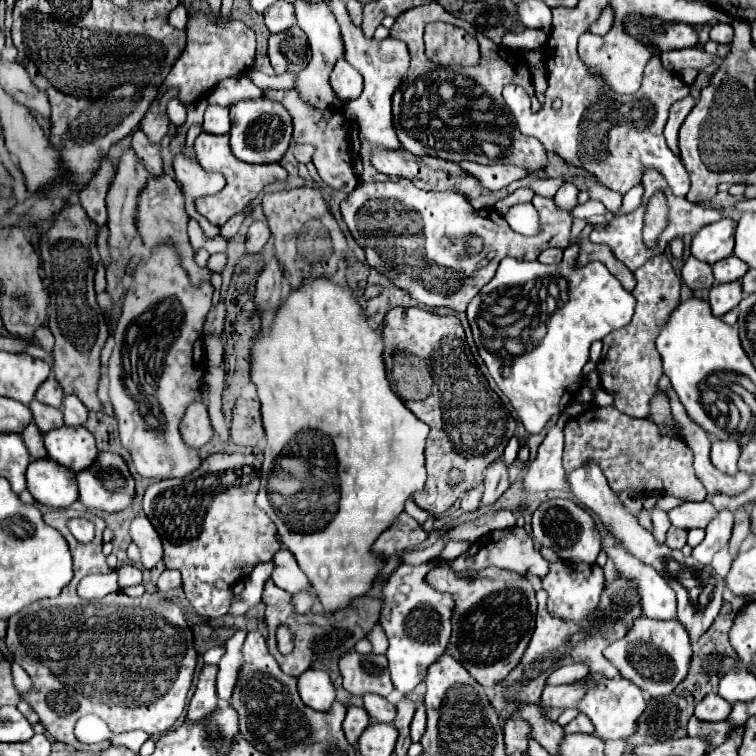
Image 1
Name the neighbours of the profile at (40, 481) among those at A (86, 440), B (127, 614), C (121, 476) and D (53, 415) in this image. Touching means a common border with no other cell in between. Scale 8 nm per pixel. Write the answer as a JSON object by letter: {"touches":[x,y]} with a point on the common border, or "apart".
{"A":{"touches":[61,464]},"B":{"touches":[60,507]},"C":{"touches":[76,486]},"D":"apart"}

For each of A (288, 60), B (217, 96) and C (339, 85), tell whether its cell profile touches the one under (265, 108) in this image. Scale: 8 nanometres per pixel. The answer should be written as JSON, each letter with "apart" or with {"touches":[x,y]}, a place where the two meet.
{"A":"apart","B":{"touches":[244,99]},"C":"apart"}

